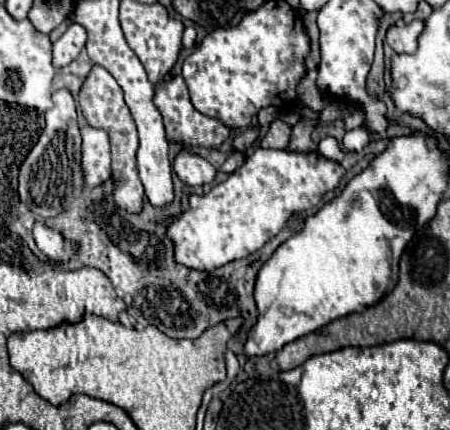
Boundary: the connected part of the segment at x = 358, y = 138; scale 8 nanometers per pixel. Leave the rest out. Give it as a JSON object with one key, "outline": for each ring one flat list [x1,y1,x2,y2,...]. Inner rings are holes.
{"outline":[[358,127,358,129,352,129,344,135,342,145,348,151,362,151,368,145,368,141,370,141,370,133,364,127]]}

